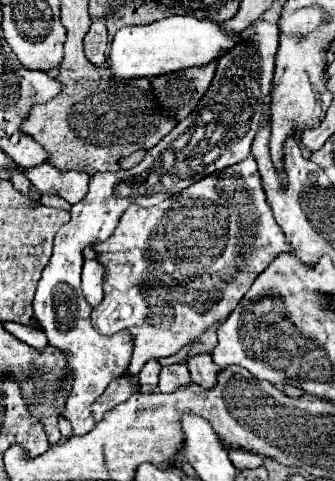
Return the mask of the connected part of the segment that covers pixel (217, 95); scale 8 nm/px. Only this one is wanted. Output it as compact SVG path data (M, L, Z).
M263 17L257 19L251 27L251 35L243 41L237 41L227 55L219 57L217 63L217 71L213 77L213 83L209 87L209 91L205 93L205 97L199 101L199 107L183 121L179 121L175 125L175 129L171 131L171 135L167 135L167 139L161 139L153 149L147 151L145 159L129 169L129 171L115 171L115 173L97 173L91 177L89 181L89 193L85 195L83 201L75 203L71 207L71 219L69 223L65 223L57 235L55 235L55 247L53 247L53 255L51 261L47 263L47 267L43 269L43 275L39 279L37 285L37 293L33 299L33 313L35 319L39 323L39 327L45 331L49 345L57 347L59 351L63 351L69 359L67 359L67 367L73 373L73 389L61 409L61 415L71 423L73 433L75 435L83 435L87 433L93 425L95 419L91 415L89 405L105 391L105 387L117 379L123 377L127 373L129 361L131 361L131 353L133 353L133 337L129 331L121 331L117 335L101 335L91 327L91 307L85 301L83 293L81 293L81 267L83 267L83 247L95 243L95 241L103 241L111 235L111 231L115 231L119 215L135 201L141 201L143 207L161 203L163 199L169 199L171 195L183 191L185 187L197 183L203 175L211 175L215 171L221 171L223 167L229 167L233 163L239 163L241 159L245 159L249 155L249 147L251 141L255 137L255 131L259 127L259 119L263 119L263 107L265 107L265 97L269 97L271 93L271 79L273 79L273 67L275 67L275 53L277 53L277 41L279 41L279 29L277 23L269 23Z

